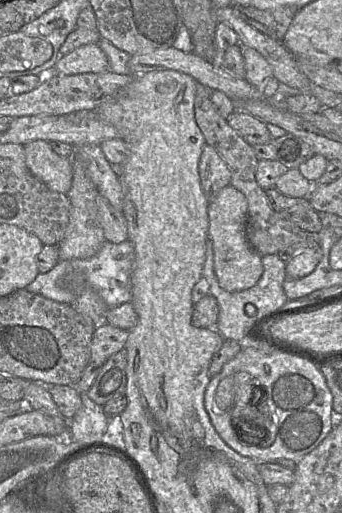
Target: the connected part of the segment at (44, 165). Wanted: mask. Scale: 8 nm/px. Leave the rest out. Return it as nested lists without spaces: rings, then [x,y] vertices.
[[[45,140],[25,144],[24,151],[30,172],[50,190],[67,195],[73,178],[71,160],[55,153],[51,143]]]

